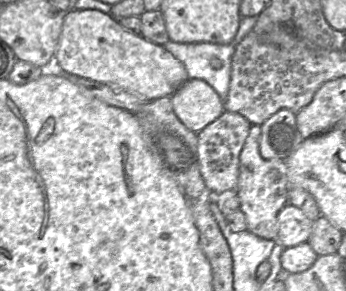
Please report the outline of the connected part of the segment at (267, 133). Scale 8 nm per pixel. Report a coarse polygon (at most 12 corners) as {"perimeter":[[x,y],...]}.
{"perimeter":[[280,109],[261,127],[259,151],[286,160],[303,140]]}

